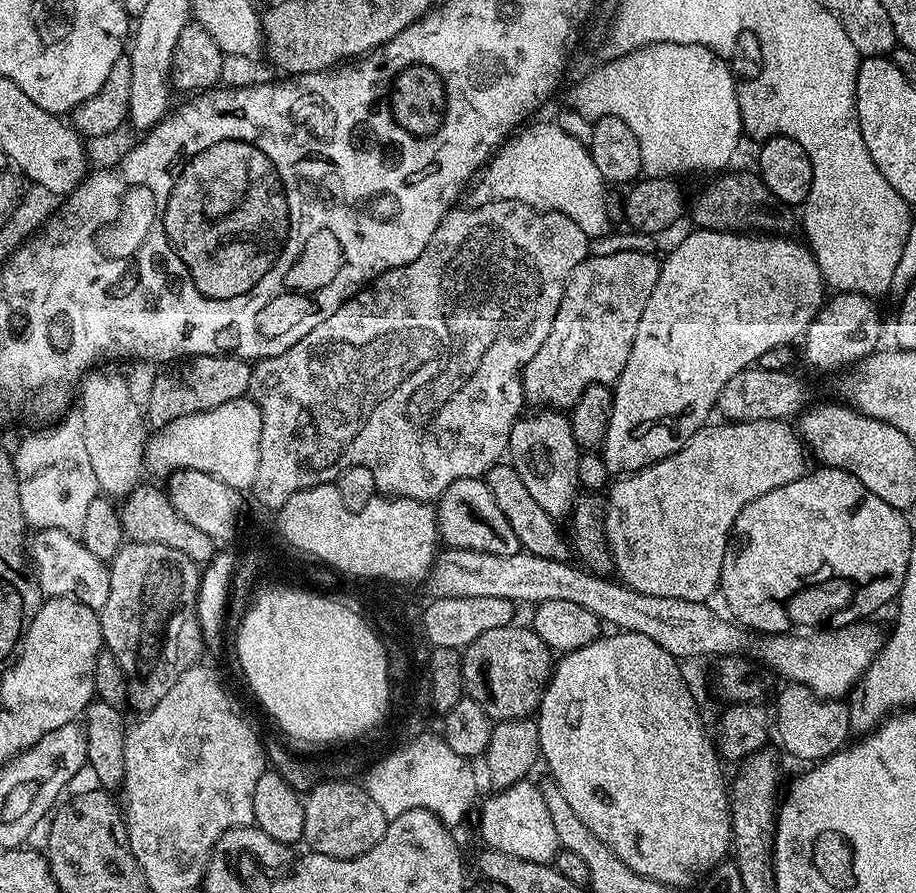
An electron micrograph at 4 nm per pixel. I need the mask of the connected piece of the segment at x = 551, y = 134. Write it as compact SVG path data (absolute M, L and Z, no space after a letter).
M535 124L528 126L533 128L525 127L517 131L479 173L478 183L475 185L476 192L480 195L479 203L488 206L493 202L515 202L546 212L561 212L589 238L602 235L608 228L608 200L604 197L606 182L602 174L598 174L598 166L594 166L589 145L585 141L583 144L578 137L571 136L566 129L559 128L556 124Z

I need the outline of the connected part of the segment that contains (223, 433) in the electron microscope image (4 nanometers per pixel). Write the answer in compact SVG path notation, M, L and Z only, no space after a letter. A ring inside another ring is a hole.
M241 398L222 406L178 418L155 433L156 453L150 460L160 472L189 468L202 470L237 490L251 489L259 477L262 414L251 398ZM168 468L168 469L167 469Z

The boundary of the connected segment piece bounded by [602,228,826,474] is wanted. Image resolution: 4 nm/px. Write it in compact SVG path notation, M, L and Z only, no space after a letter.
M696 228L692 233L669 254L663 257L658 274L658 282L654 286L654 294L650 294L650 302L646 302L646 310L642 310L642 319L638 321L638 334L634 334L634 346L630 350L630 358L616 379L612 393L612 413L610 426L606 430L606 438L602 445L602 455L609 473L631 474L648 468L672 456L690 442L690 438L700 428L709 423L716 407L718 394L722 394L722 386L734 378L734 374L744 372L753 367L757 362L763 361L766 354L777 350L784 350L787 344L792 344L801 339L812 320L819 314L826 303L826 285L824 276L812 256L812 249L803 243L795 244L792 240L783 240L780 234L741 234L739 231L715 232L709 228Z

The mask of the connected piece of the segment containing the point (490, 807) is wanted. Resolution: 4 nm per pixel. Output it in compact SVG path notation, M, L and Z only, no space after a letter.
M531 779L519 780L514 786L499 789L480 808L480 836L489 849L505 852L514 858L533 860L536 864L551 865L556 853L561 851L558 834L546 808L541 785L531 784Z

